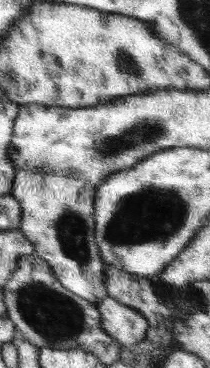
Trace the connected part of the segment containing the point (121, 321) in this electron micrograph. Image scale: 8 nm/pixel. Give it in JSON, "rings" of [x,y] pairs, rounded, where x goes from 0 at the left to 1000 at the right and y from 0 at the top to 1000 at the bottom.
{"rings":[[[514,804],[452,821],[452,834],[476,845],[486,894],[586,946],[619,946],[686,924],[705,872],[676,851]]]}

